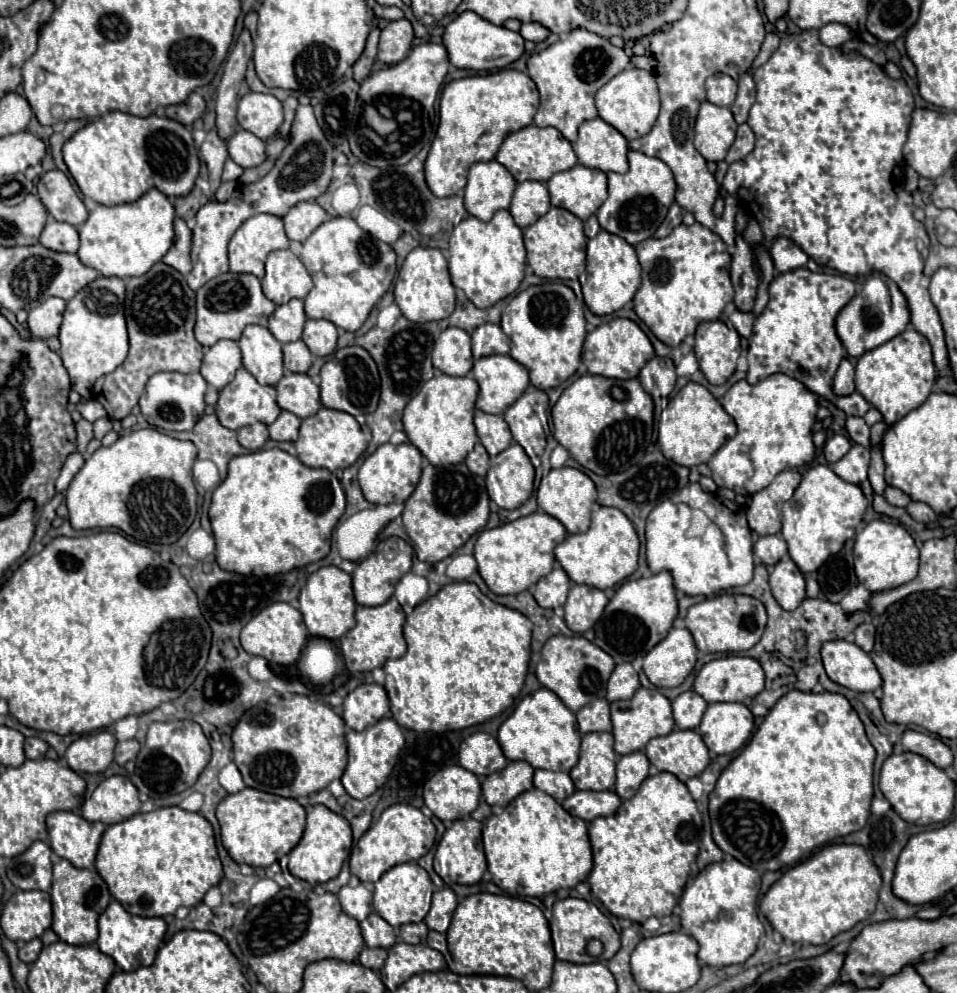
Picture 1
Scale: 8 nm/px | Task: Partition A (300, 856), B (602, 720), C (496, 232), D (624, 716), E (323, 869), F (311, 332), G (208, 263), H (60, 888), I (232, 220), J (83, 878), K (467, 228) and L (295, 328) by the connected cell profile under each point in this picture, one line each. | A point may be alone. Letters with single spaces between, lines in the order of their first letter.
A E
B
C K
D
F
G I
H J
L

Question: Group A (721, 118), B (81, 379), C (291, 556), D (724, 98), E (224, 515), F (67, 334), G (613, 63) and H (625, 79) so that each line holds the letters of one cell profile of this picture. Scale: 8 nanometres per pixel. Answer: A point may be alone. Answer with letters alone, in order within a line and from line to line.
A
B F
C E
D
G
H

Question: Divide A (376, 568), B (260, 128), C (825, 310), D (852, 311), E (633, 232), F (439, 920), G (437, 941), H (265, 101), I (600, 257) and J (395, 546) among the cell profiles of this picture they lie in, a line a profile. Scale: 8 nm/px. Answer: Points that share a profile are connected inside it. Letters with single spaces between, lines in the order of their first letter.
A J
B H
C
D
E
F
G
I

